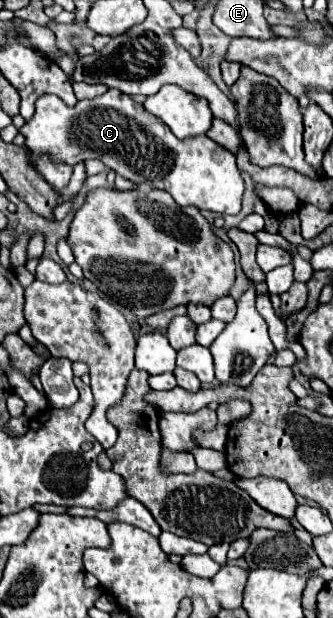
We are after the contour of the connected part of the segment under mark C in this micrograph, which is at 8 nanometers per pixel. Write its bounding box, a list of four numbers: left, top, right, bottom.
[19,90,245,214]

